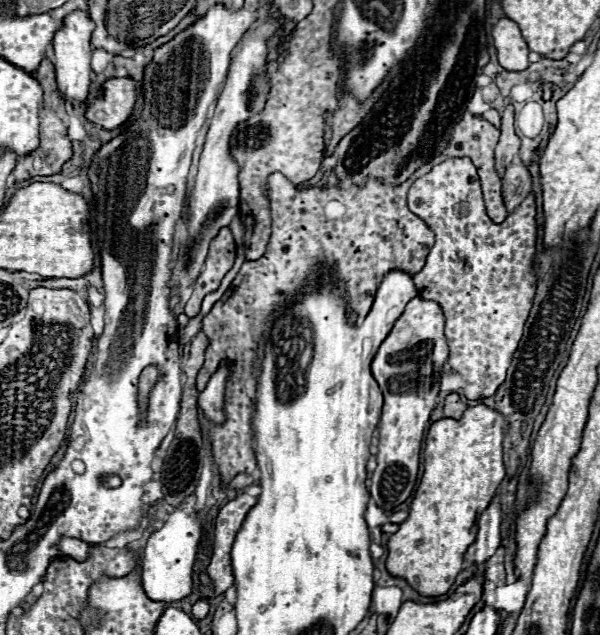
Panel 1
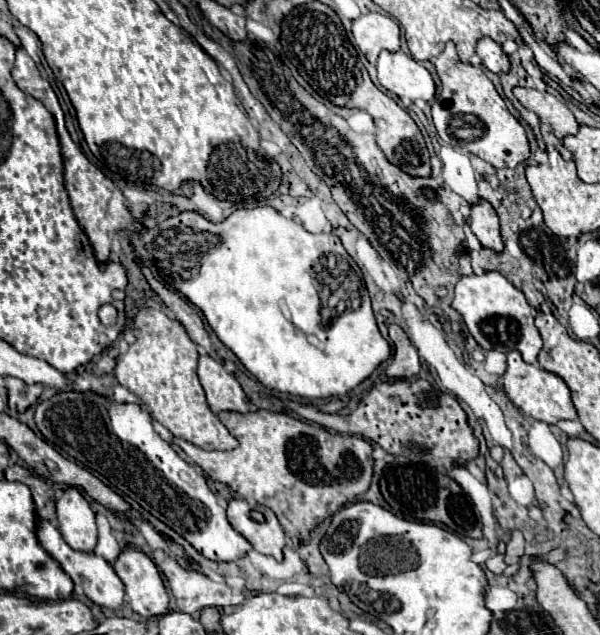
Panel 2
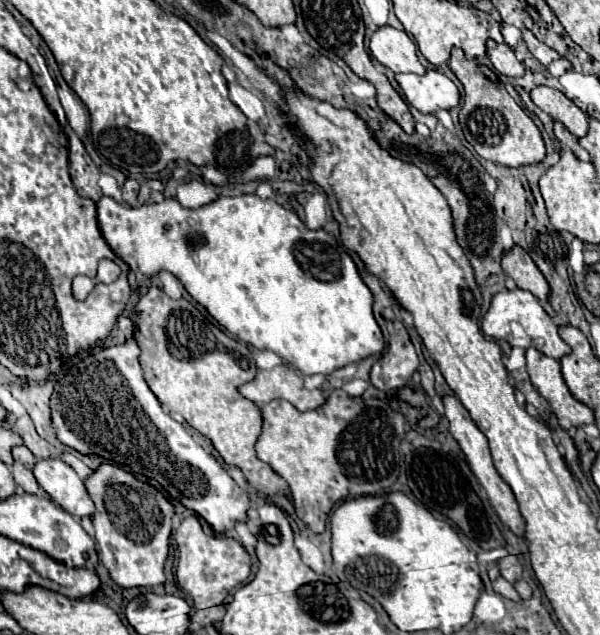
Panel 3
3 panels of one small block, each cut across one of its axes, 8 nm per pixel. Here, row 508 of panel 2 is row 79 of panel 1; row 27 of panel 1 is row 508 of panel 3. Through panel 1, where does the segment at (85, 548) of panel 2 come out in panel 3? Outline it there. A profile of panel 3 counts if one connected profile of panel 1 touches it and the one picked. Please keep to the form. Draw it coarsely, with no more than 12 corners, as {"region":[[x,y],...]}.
{"region":[[62,458],[38,460],[34,478],[68,514],[94,514],[84,482]]}

